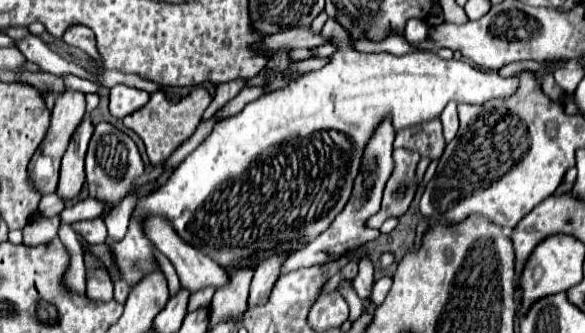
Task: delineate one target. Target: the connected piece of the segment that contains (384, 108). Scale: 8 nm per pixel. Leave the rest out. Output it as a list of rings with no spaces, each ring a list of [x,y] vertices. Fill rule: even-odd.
[[[328,18],[328,22],[324,24],[322,28],[322,34],[324,36],[332,36],[334,38],[334,46],[338,48],[336,54],[332,56],[330,64],[326,64],[322,70],[318,72],[308,72],[304,74],[302,78],[298,78],[296,82],[288,82],[286,88],[282,90],[276,90],[272,94],[264,94],[260,96],[258,100],[246,104],[246,108],[236,114],[234,118],[228,118],[228,120],[222,120],[214,126],[214,130],[210,132],[210,136],[190,154],[184,158],[184,162],[174,170],[174,174],[170,176],[170,180],[160,188],[156,190],[154,194],[146,196],[146,198],[140,198],[134,212],[132,212],[132,220],[130,220],[130,228],[128,228],[128,234],[122,242],[112,242],[112,254],[114,254],[114,260],[116,260],[116,266],[120,268],[122,272],[122,278],[134,286],[144,274],[152,272],[158,268],[158,262],[152,254],[152,242],[146,238],[146,234],[142,232],[142,216],[146,212],[150,214],[164,214],[166,218],[170,218],[170,222],[174,224],[176,232],[180,234],[182,240],[186,240],[188,244],[192,244],[194,248],[202,250],[204,254],[208,254],[214,262],[218,262],[220,266],[230,266],[230,264],[238,264],[242,260],[248,260],[256,254],[262,254],[262,252],[270,252],[272,248],[284,244],[286,240],[300,240],[304,238],[306,242],[314,240],[320,232],[324,232],[328,228],[328,224],[336,218],[336,214],[342,212],[344,204],[348,202],[350,198],[350,192],[352,192],[352,184],[354,184],[354,178],[358,174],[358,168],[360,168],[360,158],[362,158],[362,152],[366,148],[366,142],[370,140],[372,132],[376,130],[376,126],[380,124],[380,120],[388,114],[392,114],[392,122],[394,122],[394,128],[396,130],[402,130],[402,128],[408,128],[408,126],[414,126],[414,124],[420,124],[420,122],[426,122],[426,120],[432,120],[432,118],[438,118],[440,112],[444,110],[444,106],[450,102],[450,100],[456,100],[456,102],[466,102],[466,104],[484,104],[492,98],[506,98],[510,96],[512,92],[516,92],[518,88],[518,78],[512,76],[512,78],[502,78],[498,76],[498,72],[484,72],[484,70],[478,70],[474,66],[470,66],[468,62],[464,60],[442,60],[438,54],[434,52],[410,52],[410,54],[402,54],[402,56],[394,56],[394,54],[362,54],[362,52],[356,52],[350,44],[350,40],[346,38],[346,32],[340,28],[340,24],[336,24],[336,20]]]

